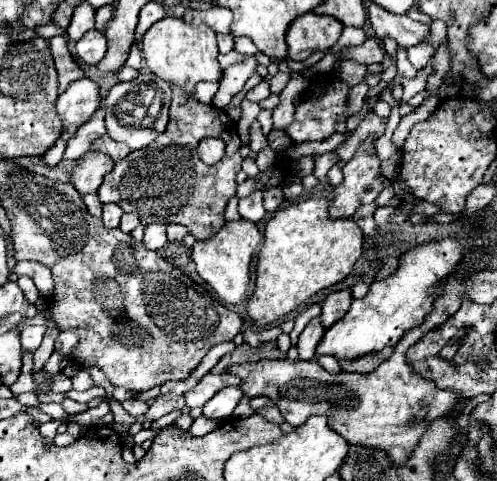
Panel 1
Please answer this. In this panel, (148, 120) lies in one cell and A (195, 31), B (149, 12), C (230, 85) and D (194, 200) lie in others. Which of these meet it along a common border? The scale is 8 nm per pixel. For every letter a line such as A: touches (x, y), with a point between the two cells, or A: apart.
A: touches (161, 77)
B: apart
C: apart
D: touches (166, 125)

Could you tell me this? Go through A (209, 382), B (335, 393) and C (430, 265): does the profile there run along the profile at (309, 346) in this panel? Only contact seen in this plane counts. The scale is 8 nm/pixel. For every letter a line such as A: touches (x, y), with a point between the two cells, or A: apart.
A: apart
B: touches (305, 360)
C: touches (319, 343)

